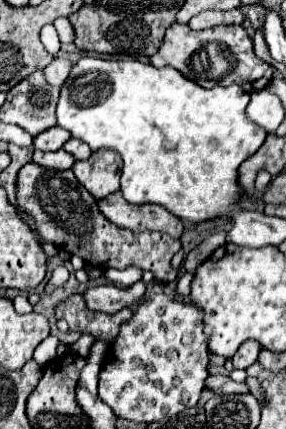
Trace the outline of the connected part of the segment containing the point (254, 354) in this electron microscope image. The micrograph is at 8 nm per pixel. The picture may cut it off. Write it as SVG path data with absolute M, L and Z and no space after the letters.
M246 341L242 343L242 347L236 351L236 355L232 357L232 365L234 369L248 369L254 361L258 361L258 353L260 353L260 345L258 341Z

